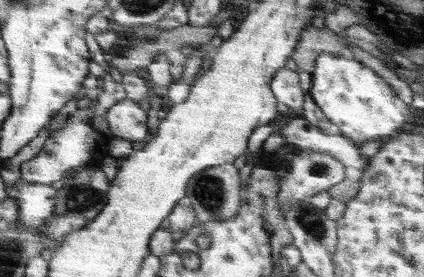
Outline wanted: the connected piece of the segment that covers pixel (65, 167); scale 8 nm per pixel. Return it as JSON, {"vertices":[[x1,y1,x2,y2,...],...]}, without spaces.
{"vertices":[[87,31,87,45,93,53,93,60,101,63,107,69,107,75,101,79,100,85,103,91,100,93,97,101,87,109,77,109,67,117,67,125,52,133,46,141,40,153,31,161,25,162,22,168,22,178,29,184,52,185,56,181,63,181,65,173,79,166,93,167,98,166,102,160,111,156,109,152,109,138,103,137,99,132,93,119,97,115,105,116,106,113,117,103,125,101,128,98,127,90,123,83,117,83,111,75,111,65,108,60,108,54,102,49,97,41,97,37]]}

